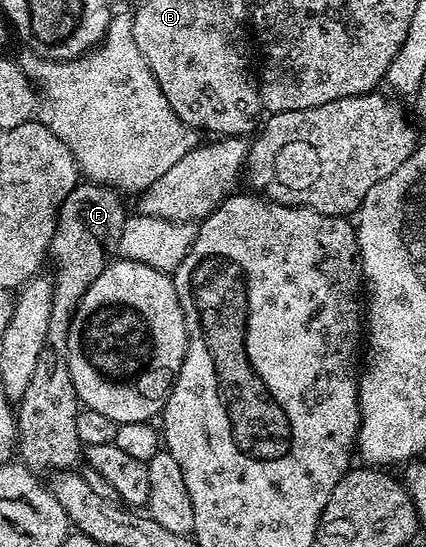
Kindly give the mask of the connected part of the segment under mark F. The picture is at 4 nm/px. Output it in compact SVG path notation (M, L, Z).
M81 181L68 194L58 215L57 228L49 246L51 263L53 259L57 266L57 275L53 279L51 325L47 325L47 341L43 353L39 353L31 385L27 385L16 412L20 458L38 477L45 471L74 468L80 451L81 454L83 451L76 421L81 402L75 393L69 368L69 330L83 293L87 293L91 281L95 281L117 255L117 242L127 218L125 203L121 199L124 199L122 192L115 187Z

